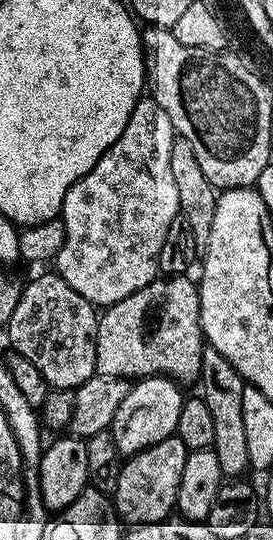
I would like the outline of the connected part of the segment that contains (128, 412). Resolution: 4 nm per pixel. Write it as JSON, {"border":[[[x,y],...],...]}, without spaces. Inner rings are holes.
{"border":[[[142,377],[130,384],[127,396],[107,430],[113,437],[113,445],[121,452],[122,458],[128,459],[163,439],[174,436],[179,423],[179,411],[183,407],[186,394],[181,393],[182,386],[172,377]]]}

